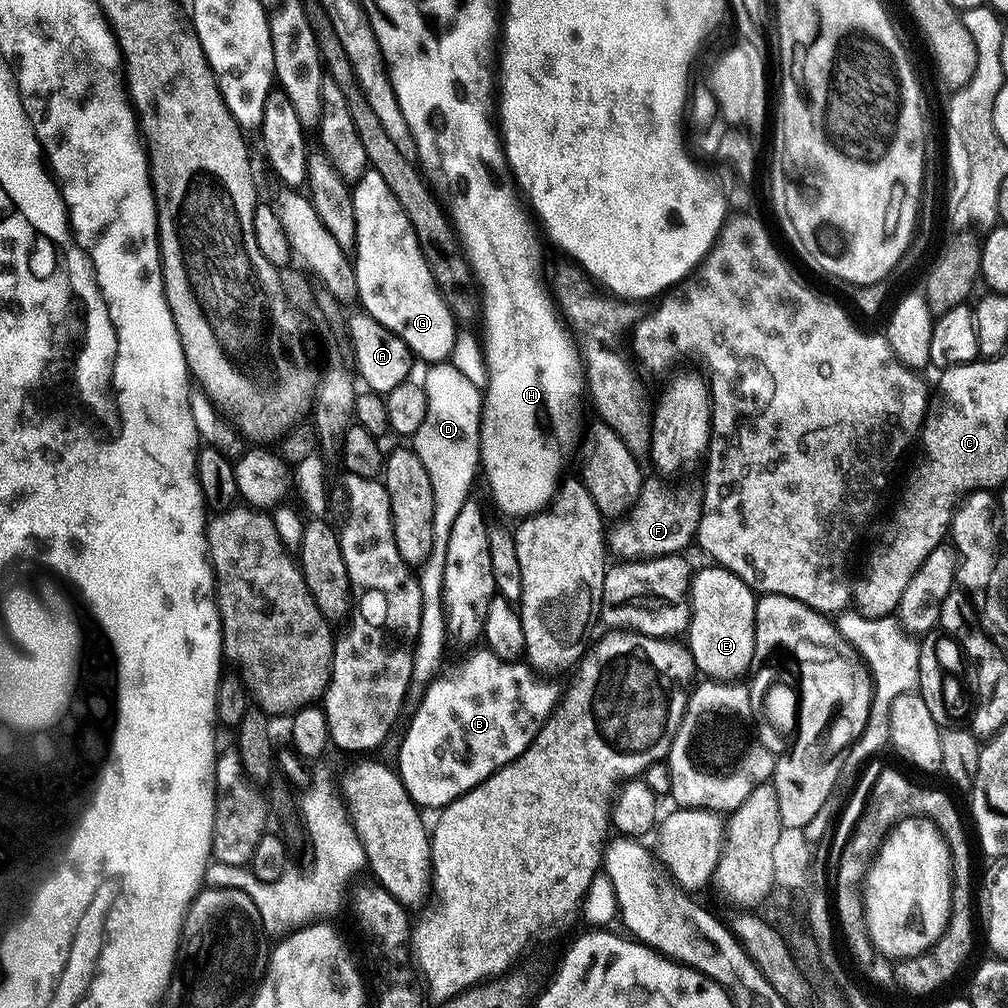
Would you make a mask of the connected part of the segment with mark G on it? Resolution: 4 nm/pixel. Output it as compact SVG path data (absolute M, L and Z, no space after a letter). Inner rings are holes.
M373 170L351 185L356 223L354 265L358 304L386 330L398 334L417 361L447 361L454 346L458 324L448 309L449 301L431 276L430 266L419 248L414 226L398 204L385 179Z

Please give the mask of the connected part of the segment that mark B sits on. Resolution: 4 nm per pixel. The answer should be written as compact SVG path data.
M487 650L474 653L449 676L443 676L423 689L421 696L424 697L421 698L404 734L404 741L400 744L400 780L421 810L446 807L486 778L490 778L490 774L514 762L514 758L521 756L530 742L534 742L538 730L542 730L548 715L558 703L558 688L556 692L554 685L537 678L527 663L503 660Z

